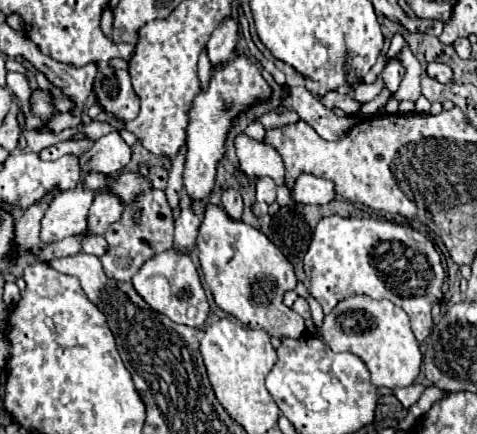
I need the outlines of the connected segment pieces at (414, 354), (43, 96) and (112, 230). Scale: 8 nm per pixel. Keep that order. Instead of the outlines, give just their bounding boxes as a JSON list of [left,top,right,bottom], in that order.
[[318,296,422,388],[32,90,56,122],[100,190,174,282]]

